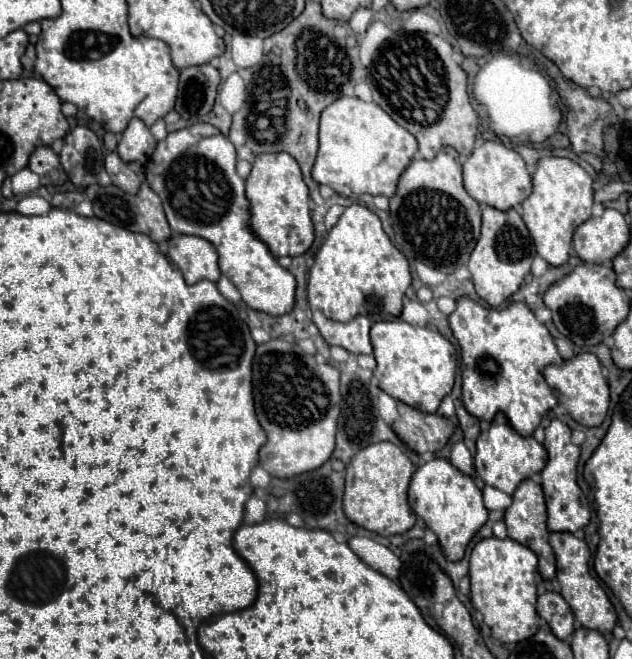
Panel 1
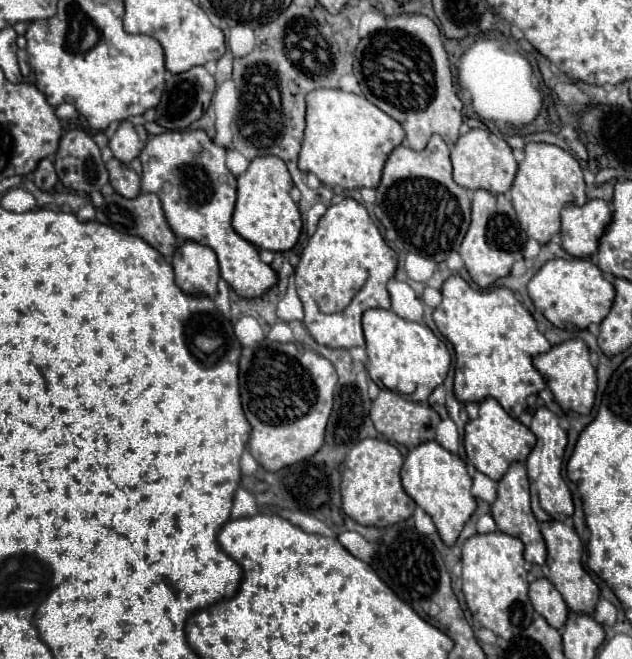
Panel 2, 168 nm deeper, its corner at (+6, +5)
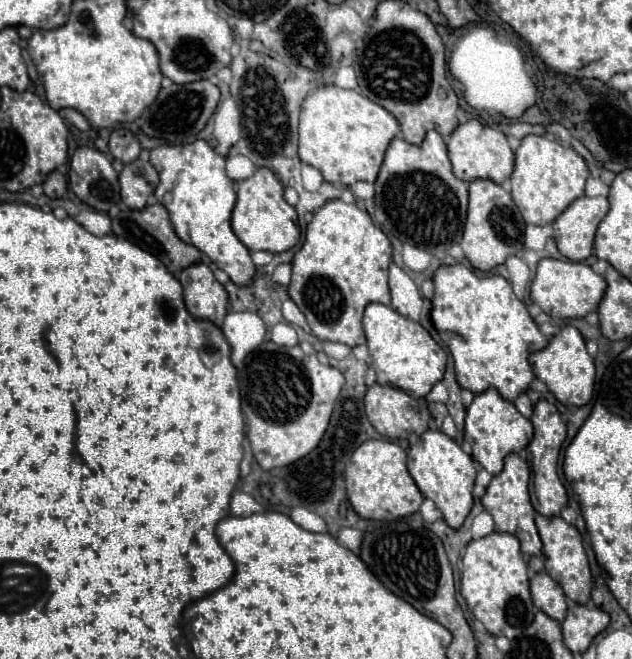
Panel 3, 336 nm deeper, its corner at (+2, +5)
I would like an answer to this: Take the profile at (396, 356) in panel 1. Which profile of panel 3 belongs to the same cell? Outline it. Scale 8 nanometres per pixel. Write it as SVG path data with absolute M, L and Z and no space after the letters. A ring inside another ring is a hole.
M371 303L367 305L363 315L363 329L367 337L369 355L373 359L371 367L381 385L385 383L397 387L411 397L425 397L431 387L443 379L447 353L417 321L399 315L387 305Z

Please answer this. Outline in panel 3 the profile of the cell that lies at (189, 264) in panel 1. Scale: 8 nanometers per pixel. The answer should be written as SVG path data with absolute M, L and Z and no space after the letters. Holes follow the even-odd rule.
M199 261L185 267L179 273L183 287L183 299L187 311L197 319L209 319L215 325L223 325L227 313L227 291L217 281L209 263Z

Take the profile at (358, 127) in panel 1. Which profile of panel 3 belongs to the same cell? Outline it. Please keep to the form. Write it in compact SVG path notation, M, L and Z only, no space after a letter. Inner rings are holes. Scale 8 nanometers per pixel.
M327 85L327 87L311 93L303 101L301 121L299 121L299 157L303 163L319 169L327 183L343 183L347 187L351 187L357 181L375 183L379 167L383 163L383 155L385 155L391 139L395 139L399 135L399 131L401 131L401 127L399 127L397 119L389 111L385 111L381 105L373 103L371 99L367 99L365 95L361 95L357 91L341 89L337 85Z

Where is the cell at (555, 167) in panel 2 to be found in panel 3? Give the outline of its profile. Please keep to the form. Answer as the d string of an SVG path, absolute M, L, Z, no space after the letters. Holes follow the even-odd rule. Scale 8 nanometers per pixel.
M527 135L515 153L511 195L525 223L551 225L555 221L555 215L561 215L567 209L567 203L573 203L579 195L585 195L587 177L589 177L587 163L571 147L559 145L549 137Z

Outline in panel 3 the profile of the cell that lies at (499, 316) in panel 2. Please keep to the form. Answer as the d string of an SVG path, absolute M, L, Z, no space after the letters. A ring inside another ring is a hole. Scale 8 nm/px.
M461 263L439 267L433 283L435 297L431 301L431 319L455 359L459 387L477 395L495 387L503 399L515 403L535 379L529 355L541 351L549 343L531 319L525 303L515 297L511 283L501 275L479 277Z

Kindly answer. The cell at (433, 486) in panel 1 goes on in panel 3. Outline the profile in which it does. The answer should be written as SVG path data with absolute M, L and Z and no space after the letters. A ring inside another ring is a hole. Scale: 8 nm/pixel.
M429 429L411 445L407 455L407 469L415 479L419 491L443 513L445 523L451 529L459 529L473 507L473 483L477 473L473 459L463 453L463 449L445 433Z

